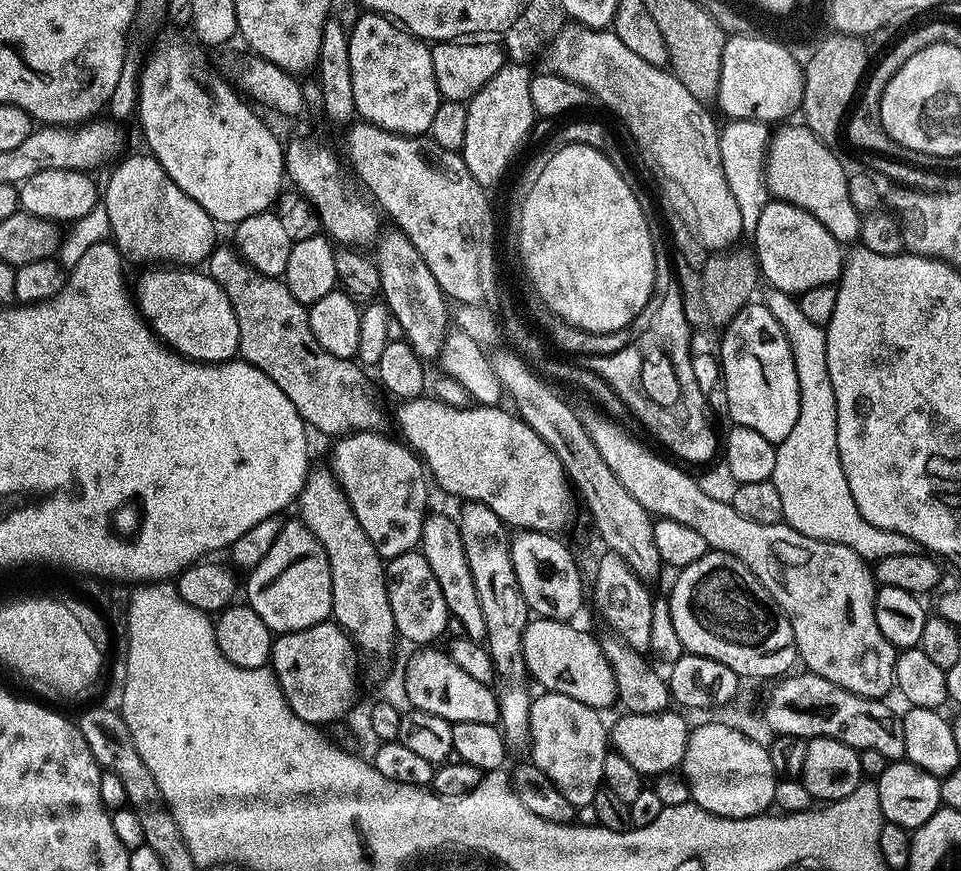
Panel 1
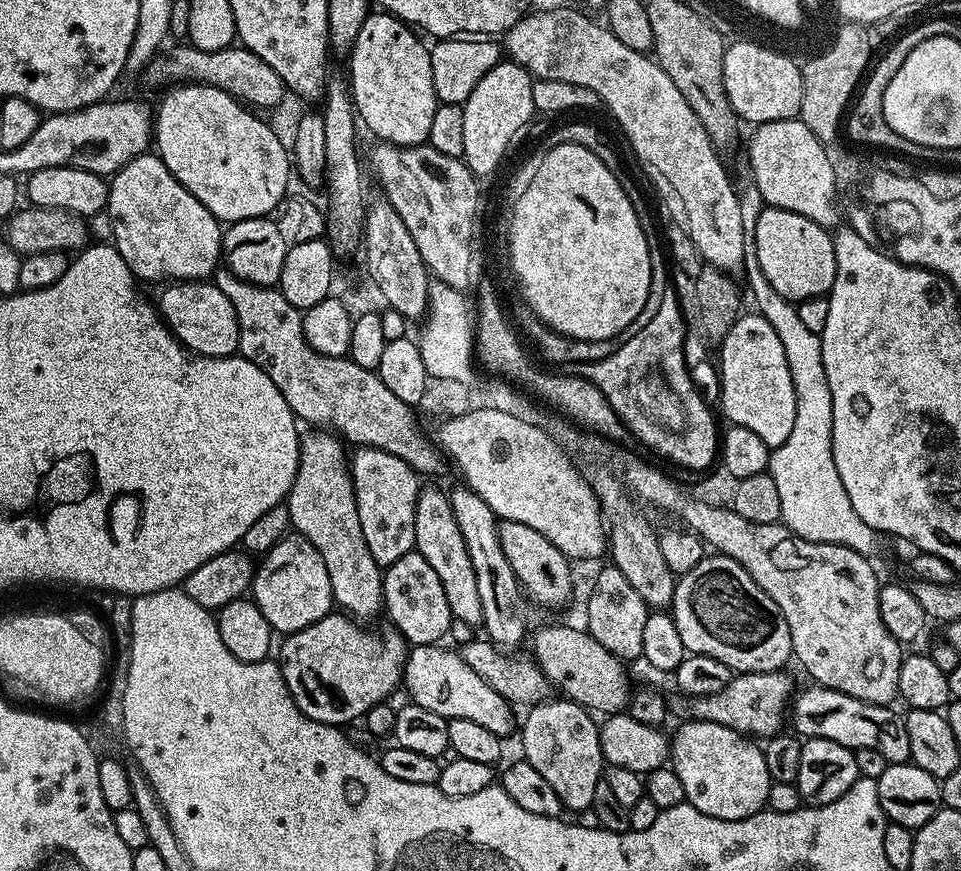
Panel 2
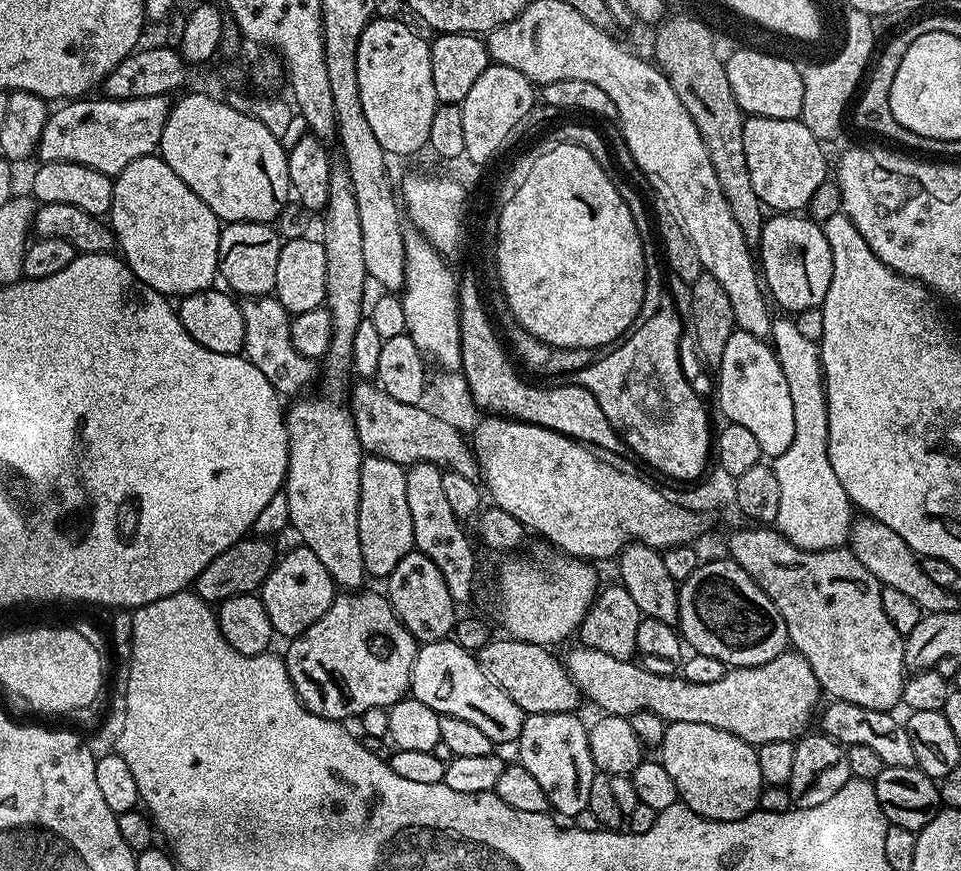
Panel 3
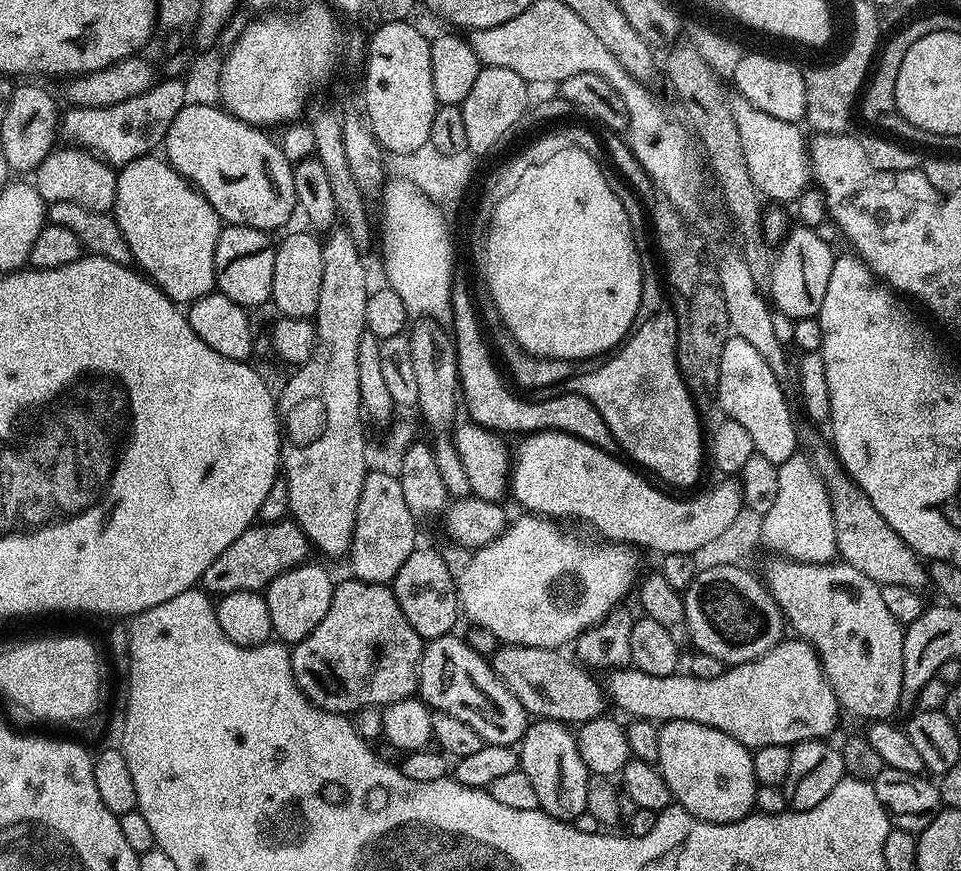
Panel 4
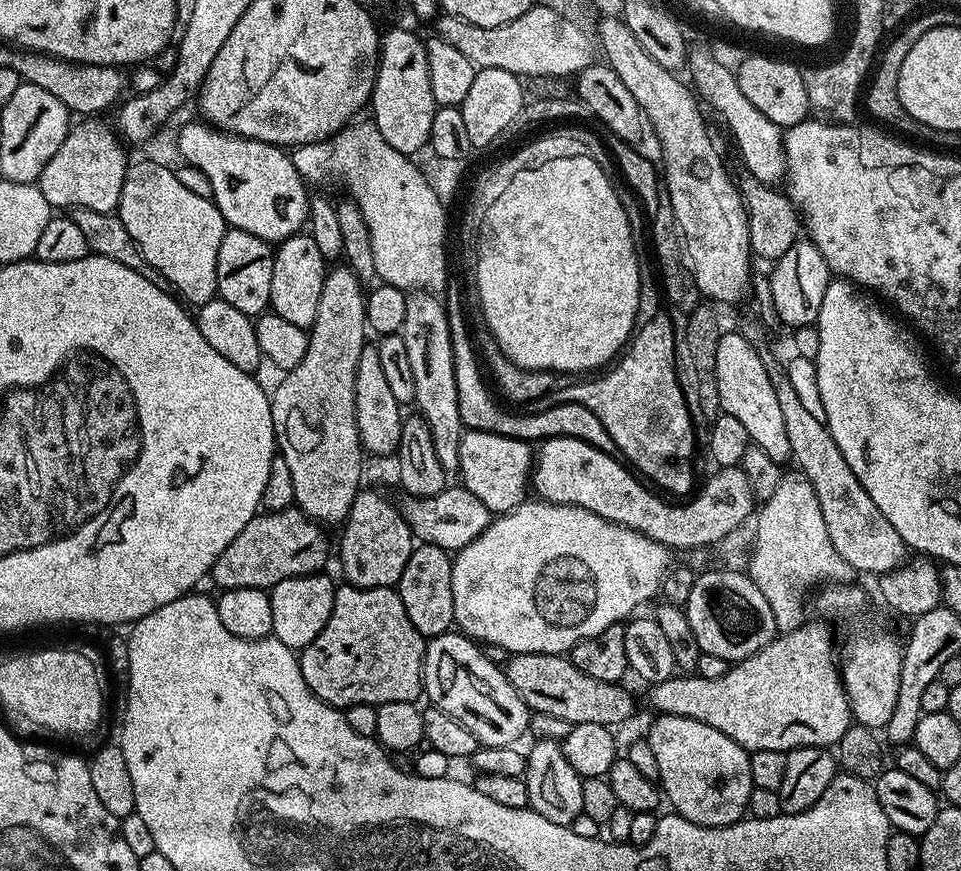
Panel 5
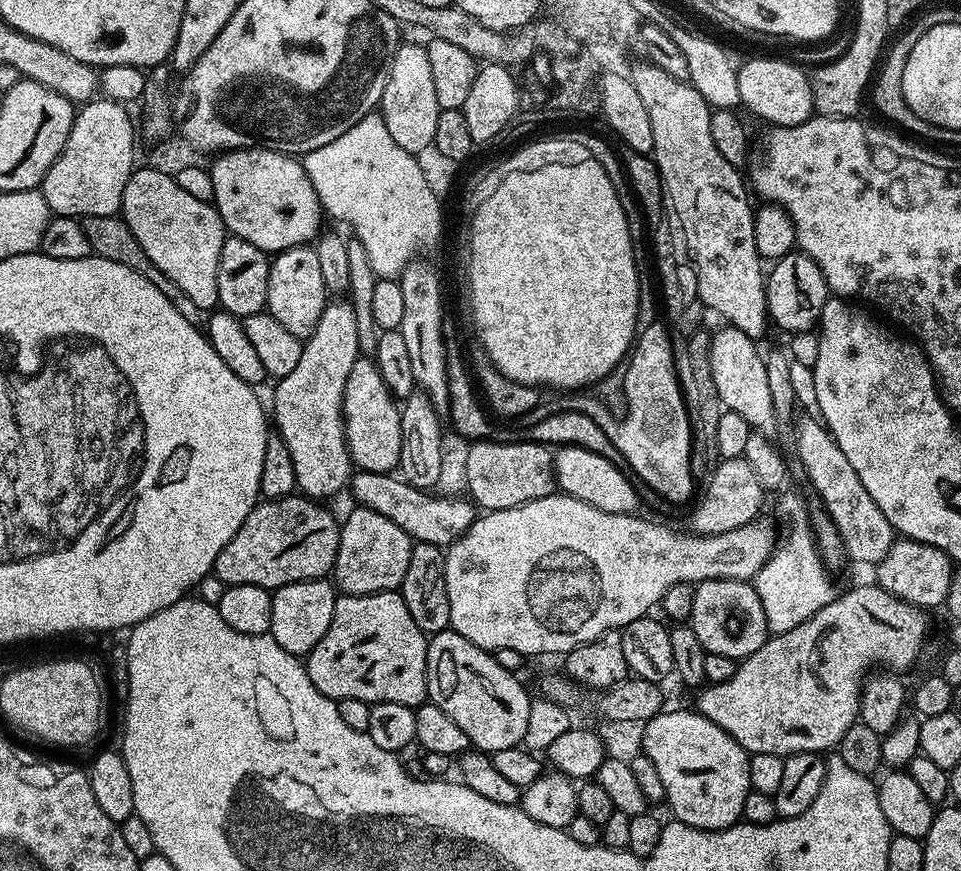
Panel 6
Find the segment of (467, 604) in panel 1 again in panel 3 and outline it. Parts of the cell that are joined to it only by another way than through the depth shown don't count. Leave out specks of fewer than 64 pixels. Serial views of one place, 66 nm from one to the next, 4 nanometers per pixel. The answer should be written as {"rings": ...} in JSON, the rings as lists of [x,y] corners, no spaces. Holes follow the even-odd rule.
{"rings":[[[413,464],[406,471],[406,503],[410,505],[410,522],[414,522],[414,548],[415,551],[426,554],[434,566],[438,566],[442,578],[446,578],[446,590],[450,590],[450,598],[458,606],[472,596],[472,583],[476,580],[476,552],[464,533],[465,525],[454,514],[446,499],[444,487],[442,487],[442,471],[435,464]]]}

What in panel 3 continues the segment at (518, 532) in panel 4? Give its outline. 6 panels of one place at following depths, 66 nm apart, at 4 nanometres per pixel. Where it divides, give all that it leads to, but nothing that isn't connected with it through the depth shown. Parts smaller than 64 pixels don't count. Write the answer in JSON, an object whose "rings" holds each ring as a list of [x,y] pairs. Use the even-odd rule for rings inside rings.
{"rings":[[[517,555],[515,558],[505,559],[508,561],[500,568],[500,620],[508,631],[505,633],[511,639],[556,646],[559,640],[566,639],[571,632],[573,635],[579,629],[588,607],[596,600],[598,583],[596,584],[596,572],[592,569],[595,567],[589,561],[581,560],[579,556],[552,555],[556,556],[549,560],[540,560],[537,564]]]}

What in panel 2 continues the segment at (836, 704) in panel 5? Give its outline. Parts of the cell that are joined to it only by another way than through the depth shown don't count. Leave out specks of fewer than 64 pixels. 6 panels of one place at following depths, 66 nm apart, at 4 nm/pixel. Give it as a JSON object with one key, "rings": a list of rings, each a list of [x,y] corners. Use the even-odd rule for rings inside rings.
{"rings":[[[548,624],[536,632],[532,640],[531,655],[534,657],[538,667],[544,671],[549,683],[556,689],[561,688],[563,695],[580,704],[582,707],[591,710],[593,713],[604,712],[603,714],[620,714],[628,707],[630,699],[630,687],[628,688],[628,672],[625,661],[618,659],[602,642],[598,642],[583,627],[571,628],[568,624]],[[787,671],[775,672],[742,672],[733,675],[732,681],[713,696],[698,696],[691,701],[691,715],[698,720],[718,722],[722,726],[732,728],[736,732],[753,734],[757,732],[760,738],[775,736],[781,731],[780,723],[785,723],[786,709],[794,696],[792,680]]]}

